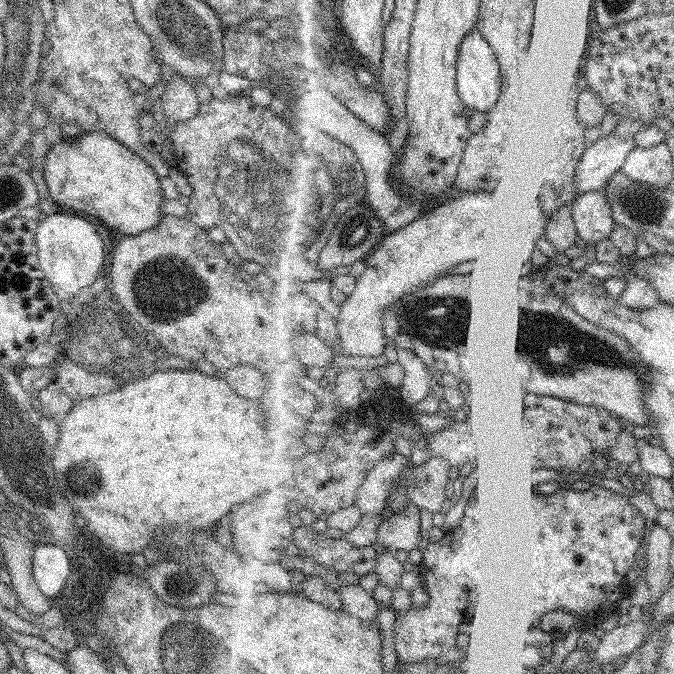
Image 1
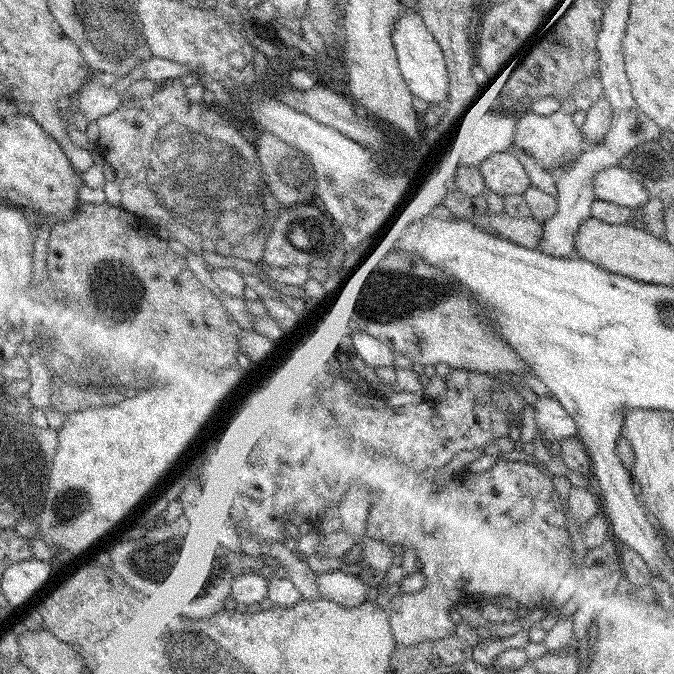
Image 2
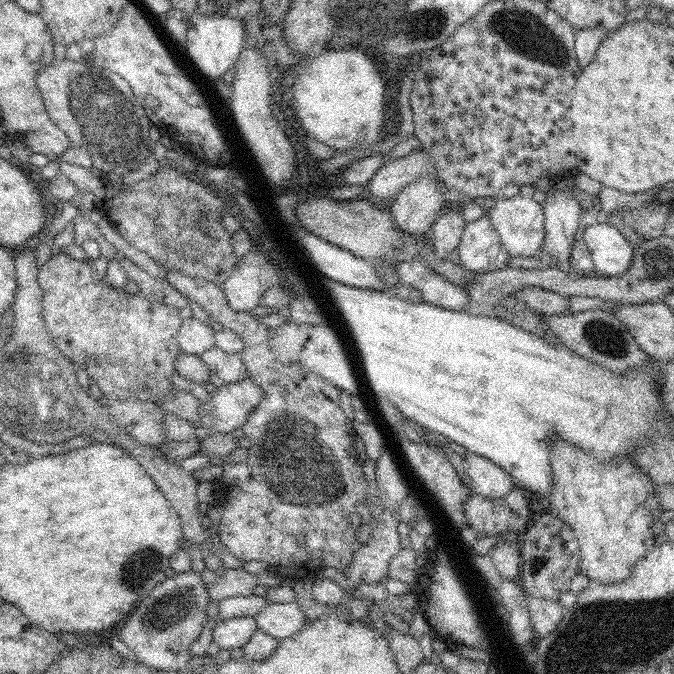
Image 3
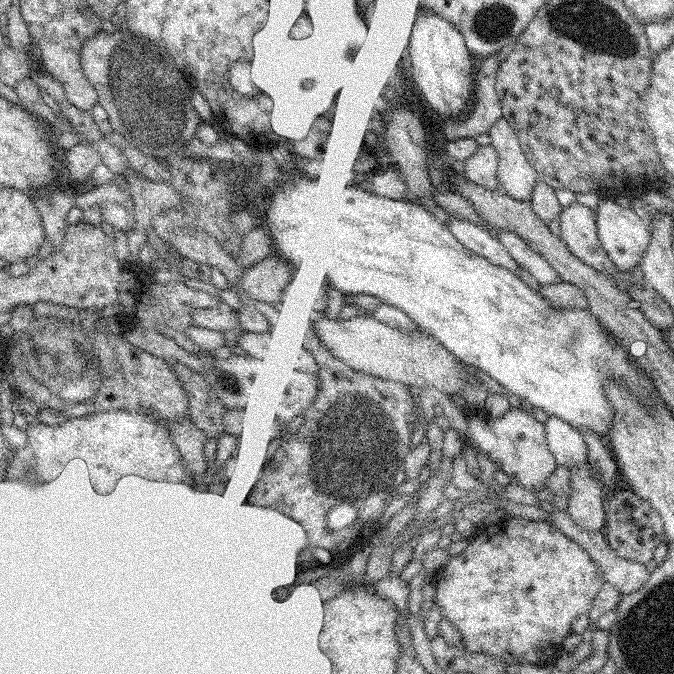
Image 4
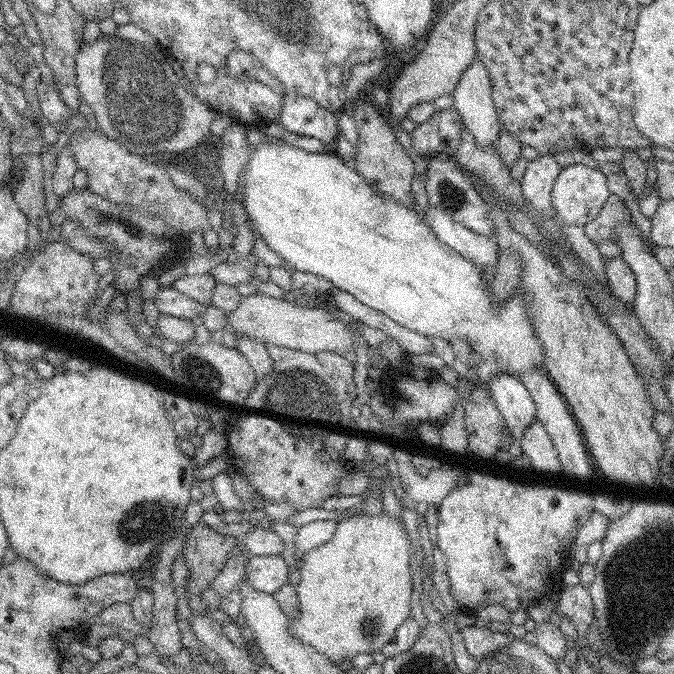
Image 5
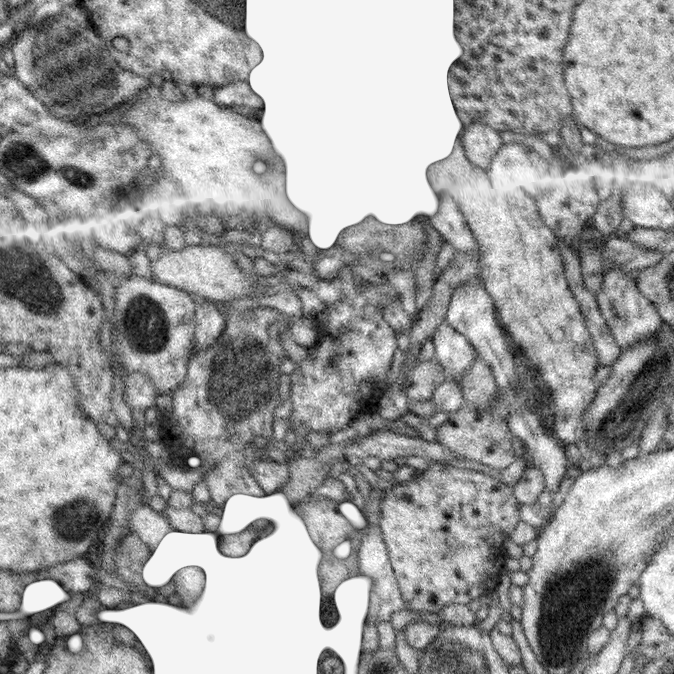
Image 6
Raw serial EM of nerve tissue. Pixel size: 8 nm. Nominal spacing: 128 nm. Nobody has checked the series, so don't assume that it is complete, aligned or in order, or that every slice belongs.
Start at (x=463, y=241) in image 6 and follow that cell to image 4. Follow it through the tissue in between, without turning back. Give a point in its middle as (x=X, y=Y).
(x=475, y=237)

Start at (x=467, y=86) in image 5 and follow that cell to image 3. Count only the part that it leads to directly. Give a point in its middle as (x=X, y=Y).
(x=418, y=208)

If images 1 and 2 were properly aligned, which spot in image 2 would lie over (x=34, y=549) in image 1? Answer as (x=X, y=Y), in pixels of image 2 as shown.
(x=18, y=567)

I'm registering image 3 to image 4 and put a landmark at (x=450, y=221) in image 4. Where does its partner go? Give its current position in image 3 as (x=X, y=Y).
(x=332, y=262)

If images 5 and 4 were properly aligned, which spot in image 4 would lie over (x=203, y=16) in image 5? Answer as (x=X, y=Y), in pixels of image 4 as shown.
(x=211, y=24)

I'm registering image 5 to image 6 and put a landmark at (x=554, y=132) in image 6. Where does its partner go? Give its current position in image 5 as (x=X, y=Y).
(x=616, y=148)

